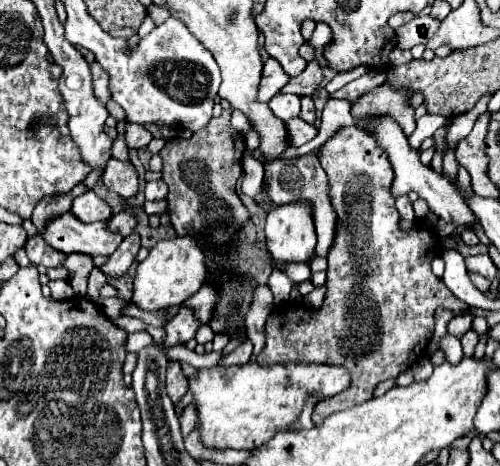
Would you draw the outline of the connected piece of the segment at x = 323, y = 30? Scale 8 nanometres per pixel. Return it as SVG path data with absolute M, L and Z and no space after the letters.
M318 22L314 34L312 34L312 38L308 42L314 44L314 48L320 48L320 46L330 44L332 42L332 30L330 30L330 26L324 24L324 22Z

